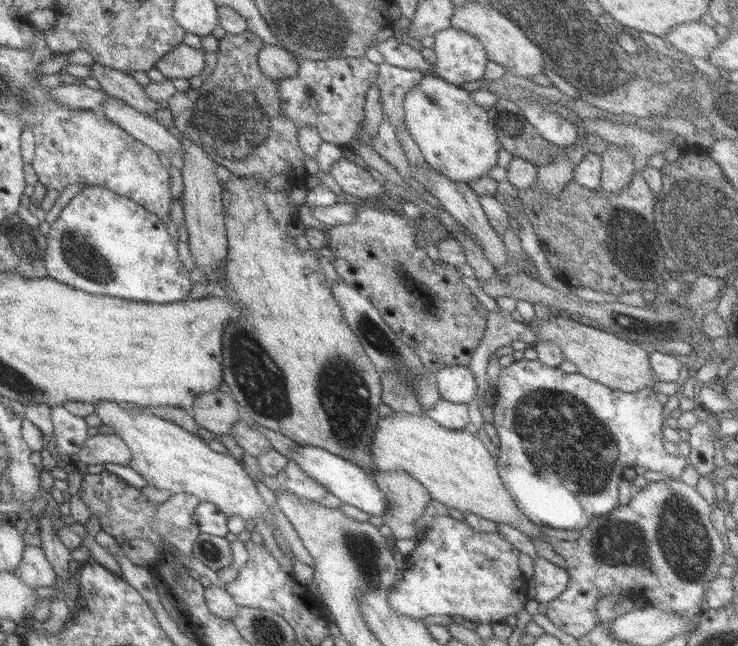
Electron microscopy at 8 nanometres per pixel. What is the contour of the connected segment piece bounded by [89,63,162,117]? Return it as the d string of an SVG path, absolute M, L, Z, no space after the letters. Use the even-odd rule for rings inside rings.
M94 63L90 67L89 78L98 82L101 86L100 90L107 97L122 101L143 115L152 117L153 113L162 106L150 100L143 92L143 87L127 73L121 73Z

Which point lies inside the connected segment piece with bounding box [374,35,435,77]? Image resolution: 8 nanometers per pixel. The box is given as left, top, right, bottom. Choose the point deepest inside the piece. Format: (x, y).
(392, 50)

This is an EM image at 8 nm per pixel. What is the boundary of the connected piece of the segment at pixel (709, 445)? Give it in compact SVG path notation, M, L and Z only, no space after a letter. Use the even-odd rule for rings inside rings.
M698 420L695 426L689 430L687 444L689 444L689 454L686 457L686 464L691 465L698 472L699 476L706 476L715 467L713 465L713 430L704 421Z

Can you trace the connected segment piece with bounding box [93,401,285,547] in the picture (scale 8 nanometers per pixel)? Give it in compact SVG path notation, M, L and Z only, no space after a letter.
M107 401L94 402L93 408L93 414L100 420L99 424L109 426L129 449L130 461L127 466L145 479L145 486L168 490L171 495L185 493L196 496L200 501L216 506L226 517L238 516L245 524L250 522L248 531L254 530L254 518L261 514L273 537L284 547L281 533L240 461L228 453L217 453L209 449L206 442L196 435L153 416L148 409L126 411L117 403Z

